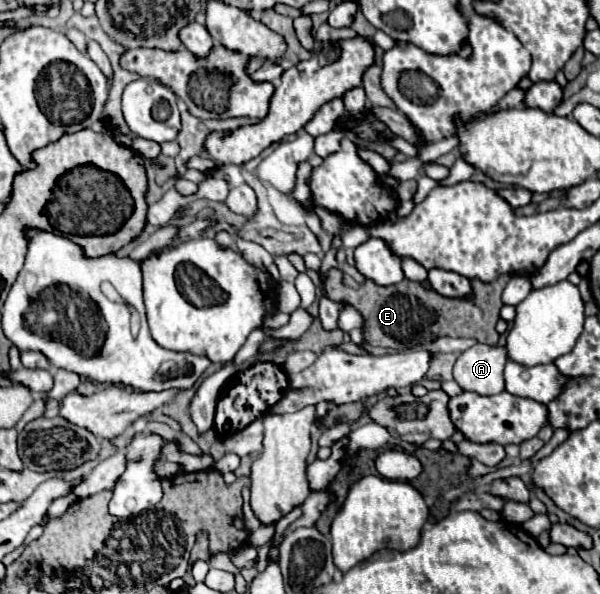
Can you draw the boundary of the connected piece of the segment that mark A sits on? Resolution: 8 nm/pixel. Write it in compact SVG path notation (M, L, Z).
M475 344L457 358L453 366L453 378L463 390L477 392L483 396L499 394L505 390L503 382L505 362L507 362L505 348Z

